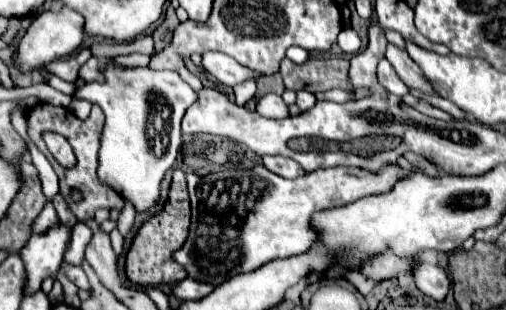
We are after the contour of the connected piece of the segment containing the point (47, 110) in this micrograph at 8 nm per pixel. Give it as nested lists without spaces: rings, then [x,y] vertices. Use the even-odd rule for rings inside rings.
[[[37,103],[33,109],[29,109],[29,111],[25,113],[25,121],[27,121],[27,135],[29,135],[29,139],[31,139],[31,141],[35,143],[35,147],[49,159],[49,163],[51,163],[53,169],[55,169],[55,173],[59,175],[59,183],[61,183],[59,195],[67,201],[67,205],[69,205],[69,209],[75,213],[77,221],[85,223],[87,219],[91,219],[91,217],[95,215],[97,209],[123,209],[125,201],[123,201],[113,189],[109,189],[107,185],[103,185],[103,183],[97,179],[97,173],[95,173],[95,171],[97,171],[99,135],[101,135],[103,123],[105,123],[105,115],[103,115],[103,111],[99,109],[99,105],[93,105],[91,115],[89,115],[85,121],[81,121],[81,119],[77,119],[75,113],[73,113],[71,109],[67,109],[67,107],[55,107],[55,105],[49,105],[49,103]],[[45,129],[53,129],[53,131],[61,133],[61,135],[69,141],[69,145],[73,147],[75,157],[77,157],[77,165],[75,165],[73,169],[61,167],[61,165],[51,157],[51,153],[47,151],[47,147],[45,147],[45,143],[43,143],[43,139],[41,139],[41,133],[43,133]],[[71,185],[77,185],[79,191],[83,193],[83,201],[81,201],[81,203],[73,203],[73,201],[71,201],[71,197],[69,197]]]

